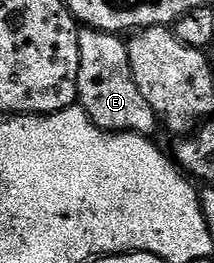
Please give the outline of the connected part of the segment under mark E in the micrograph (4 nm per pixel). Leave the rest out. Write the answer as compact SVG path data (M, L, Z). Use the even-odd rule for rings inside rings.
M88 27L80 30L77 99L85 114L100 129L106 129L109 133L140 133L143 137L152 138L153 132L159 129L155 111L151 111L151 103L147 103L147 99L139 95L139 87L135 87L129 46L118 34Z

